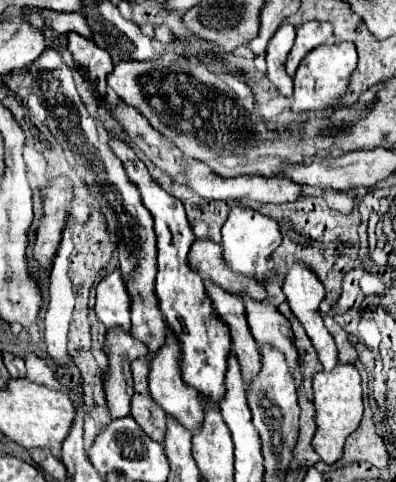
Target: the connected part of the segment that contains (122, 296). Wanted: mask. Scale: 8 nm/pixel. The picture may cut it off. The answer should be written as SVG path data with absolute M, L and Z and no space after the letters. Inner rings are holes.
M119 270L111 272L101 284L97 286L97 304L95 304L97 318L105 324L107 330L123 328L129 330L129 294L121 284Z

